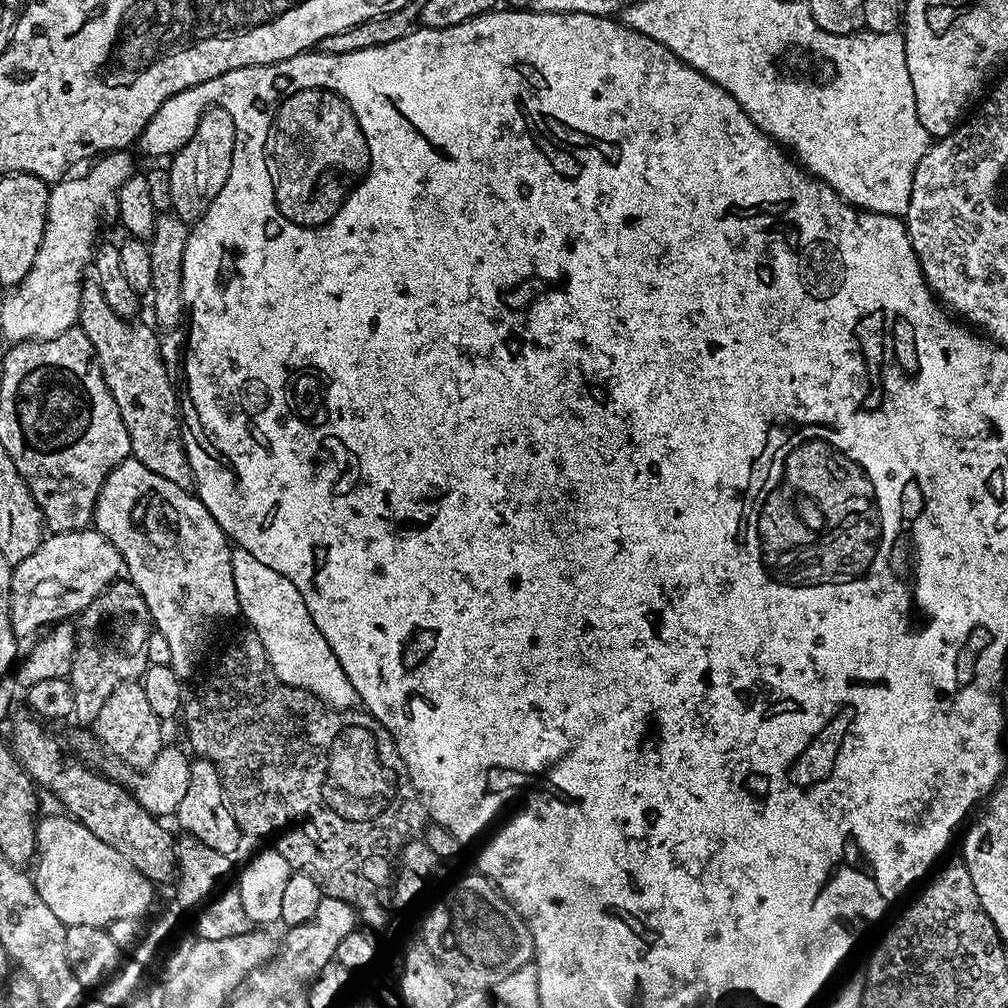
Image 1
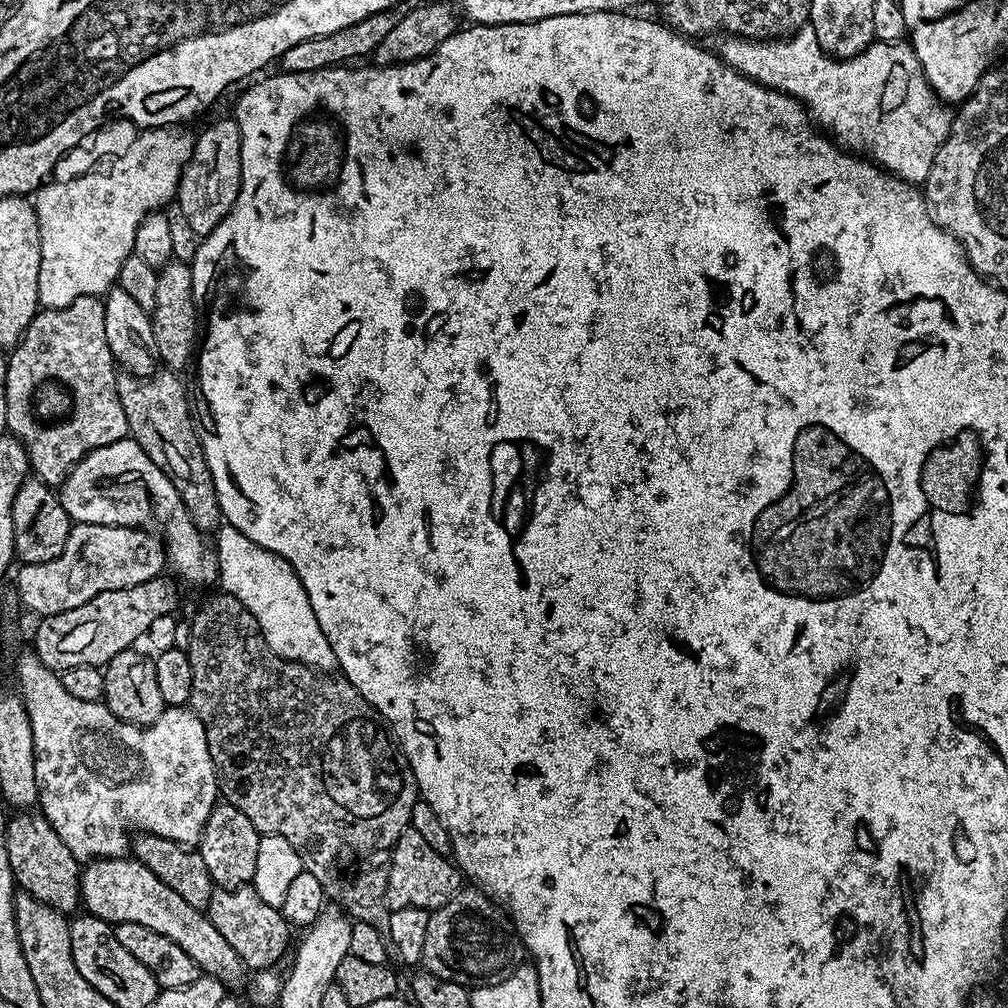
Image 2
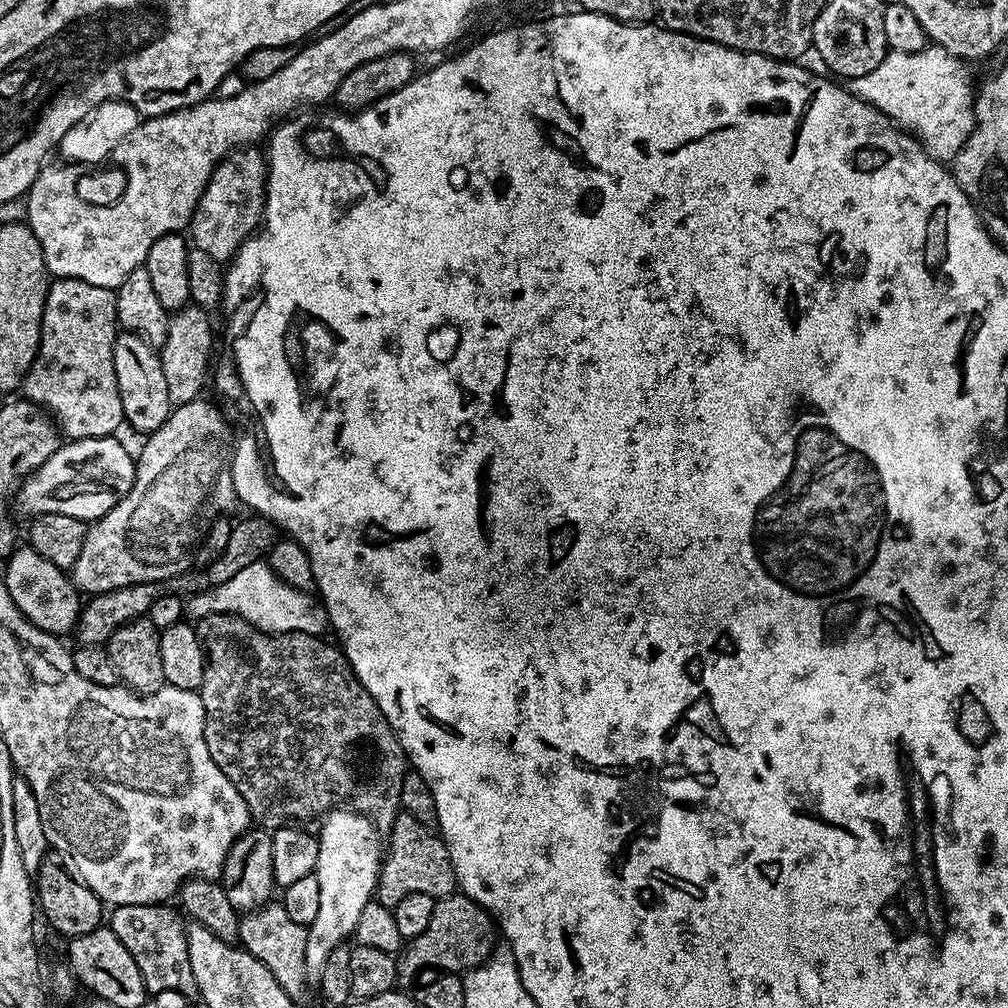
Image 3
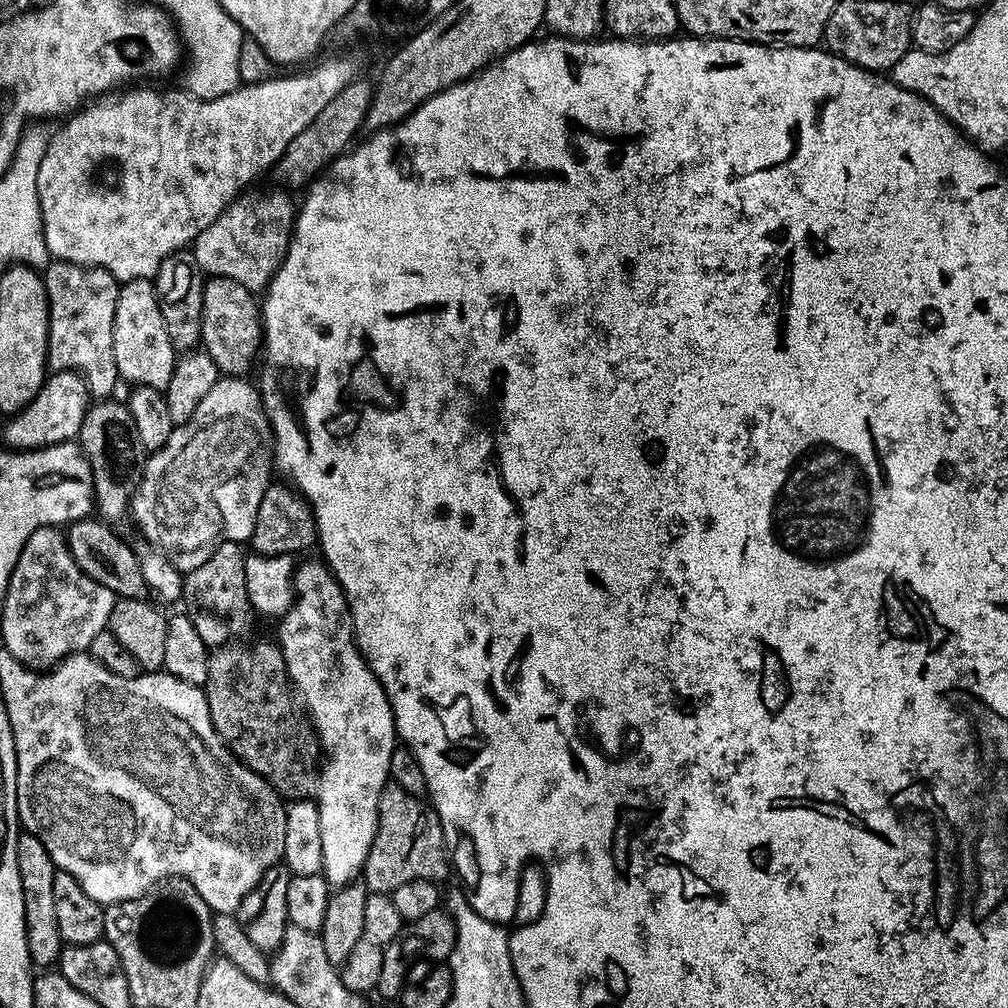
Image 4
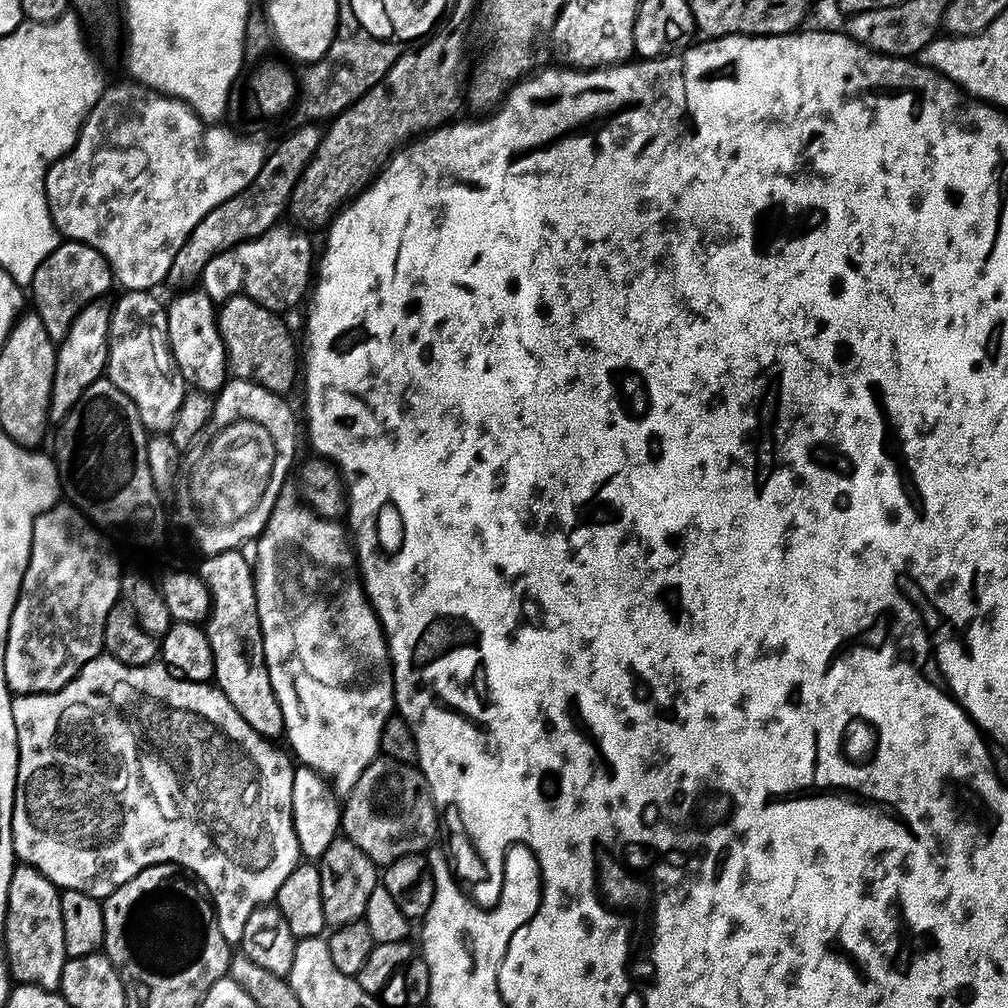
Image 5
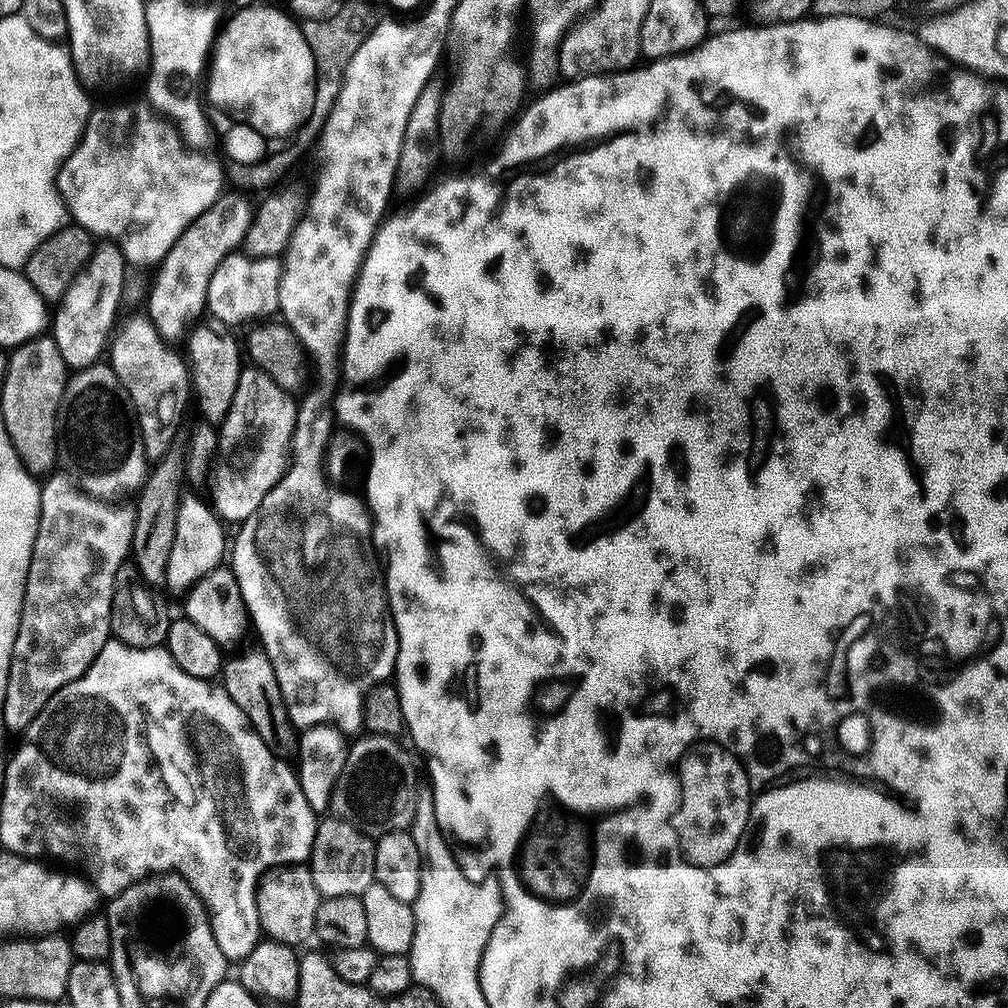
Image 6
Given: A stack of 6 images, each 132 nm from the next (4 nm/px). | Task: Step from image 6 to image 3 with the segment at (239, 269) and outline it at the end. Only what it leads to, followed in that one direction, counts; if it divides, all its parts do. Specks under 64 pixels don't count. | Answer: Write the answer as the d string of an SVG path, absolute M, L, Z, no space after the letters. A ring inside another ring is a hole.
M259 147L232 149L212 171L210 182L194 210L190 225L191 243L206 250L210 258L221 262L231 261L236 251L259 229L263 221L267 178L268 162Z

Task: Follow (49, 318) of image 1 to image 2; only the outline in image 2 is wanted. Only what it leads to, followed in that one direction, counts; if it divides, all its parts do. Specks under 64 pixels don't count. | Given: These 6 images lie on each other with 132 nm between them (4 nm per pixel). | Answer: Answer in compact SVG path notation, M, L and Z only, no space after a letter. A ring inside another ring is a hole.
M165 126L141 131L137 140L129 147L128 154L122 156L122 160L116 162L108 174L96 170L70 182L45 182L36 189L34 203L42 250L38 294L43 307L70 306L74 298L83 296L103 297L119 281L122 262L133 255L134 238L138 234L142 218L161 206L171 205L180 188L180 176L192 158L194 143L193 133L183 132L184 130L180 126Z

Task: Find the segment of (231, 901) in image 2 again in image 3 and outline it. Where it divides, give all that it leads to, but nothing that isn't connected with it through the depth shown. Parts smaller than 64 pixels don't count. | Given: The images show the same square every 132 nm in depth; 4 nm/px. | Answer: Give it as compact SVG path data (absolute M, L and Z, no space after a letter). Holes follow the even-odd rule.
M269 902L240 918L239 943L247 952L254 954L254 958L258 958L258 962L262 962L262 966L266 966L270 974L274 974L278 986L282 986L282 990L286 990L286 994L293 998L300 998L310 980L310 974L306 970L307 937L307 927L294 922L294 918L286 914L284 905L280 902Z

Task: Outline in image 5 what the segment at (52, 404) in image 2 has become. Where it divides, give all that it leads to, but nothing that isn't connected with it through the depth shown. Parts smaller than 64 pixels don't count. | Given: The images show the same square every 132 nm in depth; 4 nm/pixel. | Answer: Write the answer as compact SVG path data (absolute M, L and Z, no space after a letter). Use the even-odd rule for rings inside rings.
M64 240L56 245L46 262L42 262L38 270L34 270L30 285L30 304L36 307L33 308L35 316L42 318L46 334L50 334L53 342L59 342L66 338L76 315L87 304L107 297L111 288L114 288L114 277L104 255L89 244Z

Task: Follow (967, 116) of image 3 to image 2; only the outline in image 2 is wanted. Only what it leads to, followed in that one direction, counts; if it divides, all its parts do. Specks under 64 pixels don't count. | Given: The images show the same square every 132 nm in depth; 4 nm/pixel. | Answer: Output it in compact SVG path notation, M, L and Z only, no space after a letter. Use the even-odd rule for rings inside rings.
M810 26L798 29L787 38L775 40L743 38L721 40L724 41L721 42L720 48L718 47L718 55L724 63L744 76L757 80L759 84L764 84L768 88L777 88L787 96L795 96L817 125L820 123L822 127L829 128L824 130L831 133L835 143L853 153L863 153L865 157L879 164L884 171L907 180L913 186L923 185L924 179L930 174L934 154L938 154L942 142L948 137L953 113L941 103L932 87L928 85L928 79L924 77L924 71L911 43L873 42L865 52L859 52L849 60L838 60L835 56L829 56L827 52L821 50L814 30Z

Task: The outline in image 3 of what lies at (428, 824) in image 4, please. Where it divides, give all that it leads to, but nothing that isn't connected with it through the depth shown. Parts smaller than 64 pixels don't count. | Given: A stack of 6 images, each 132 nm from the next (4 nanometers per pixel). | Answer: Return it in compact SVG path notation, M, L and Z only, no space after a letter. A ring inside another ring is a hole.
M401 811L387 836L380 879L376 881L374 893L375 899L382 906L392 909L395 904L402 902L402 898L406 898L406 894L430 894L439 898L453 895L457 891L456 875L448 848L433 829L422 826L418 818L410 818L410 814Z

